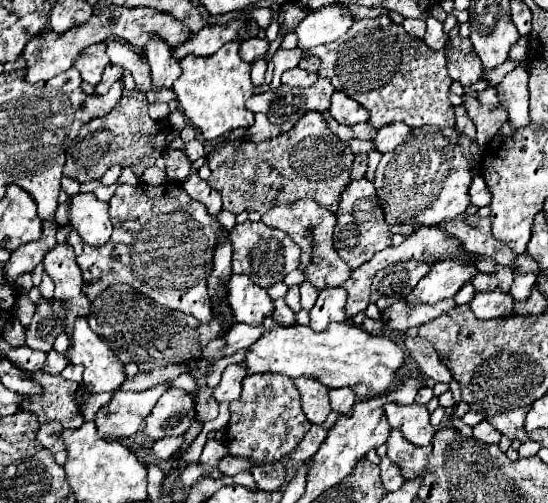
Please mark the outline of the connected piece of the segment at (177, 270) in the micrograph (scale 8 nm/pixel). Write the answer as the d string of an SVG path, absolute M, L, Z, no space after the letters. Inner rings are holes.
M146 182L138 186L122 184L110 200L110 218L114 232L100 248L84 244L78 232L66 236L66 242L76 252L84 278L82 292L88 300L94 300L112 284L124 282L170 310L190 314L200 322L210 322L214 314L206 282L222 226L206 212L204 204L192 200L182 184L176 182L162 186L150 186Z

